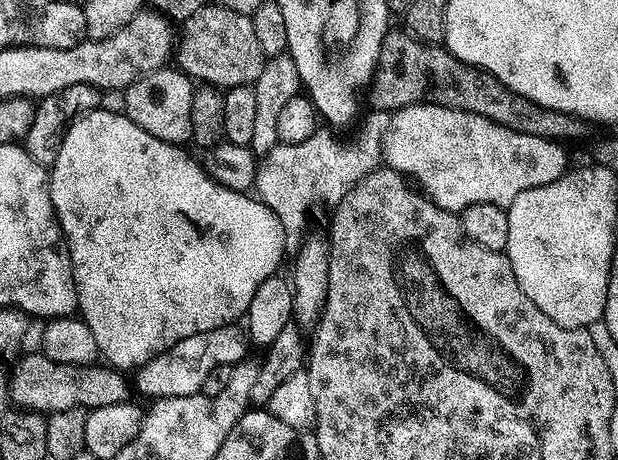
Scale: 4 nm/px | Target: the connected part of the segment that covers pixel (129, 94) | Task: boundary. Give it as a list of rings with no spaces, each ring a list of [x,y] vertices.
[[[173,66],[157,68],[140,76],[134,84],[124,89],[125,108],[124,115],[129,117],[147,134],[159,138],[168,144],[185,146],[193,138],[193,97],[195,84],[184,72]]]

